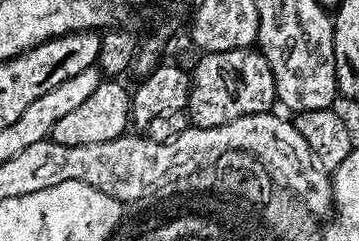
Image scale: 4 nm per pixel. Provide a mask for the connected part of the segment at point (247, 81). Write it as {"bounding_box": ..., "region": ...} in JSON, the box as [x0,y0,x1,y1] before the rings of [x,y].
{"bounding_box":[185,49,276,128],"region":[[[258,49],[213,52],[200,59],[195,70],[190,71],[191,95],[185,111],[190,125],[217,128],[241,116],[268,113],[276,105],[274,74],[265,54]]]}

